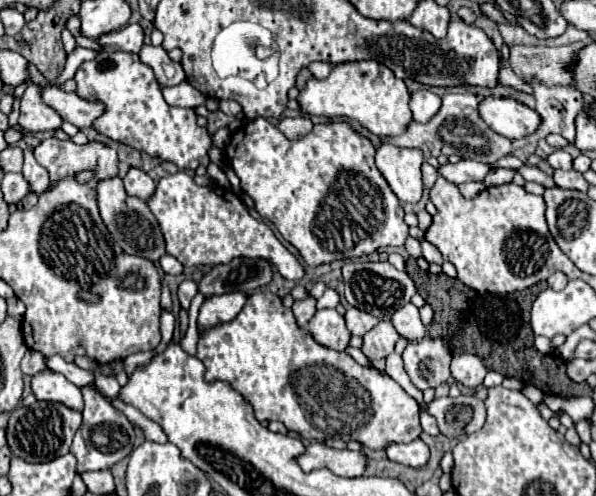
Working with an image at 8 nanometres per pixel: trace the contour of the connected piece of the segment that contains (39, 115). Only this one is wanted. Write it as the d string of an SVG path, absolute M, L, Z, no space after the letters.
M32 83L32 85L28 85L28 89L22 95L18 123L28 133L54 131L62 125L62 117L42 101L40 85Z

